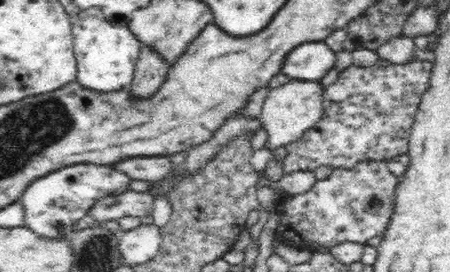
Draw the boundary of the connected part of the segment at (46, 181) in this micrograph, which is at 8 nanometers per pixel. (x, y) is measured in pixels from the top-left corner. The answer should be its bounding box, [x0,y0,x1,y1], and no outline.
[21,164,133,240]

